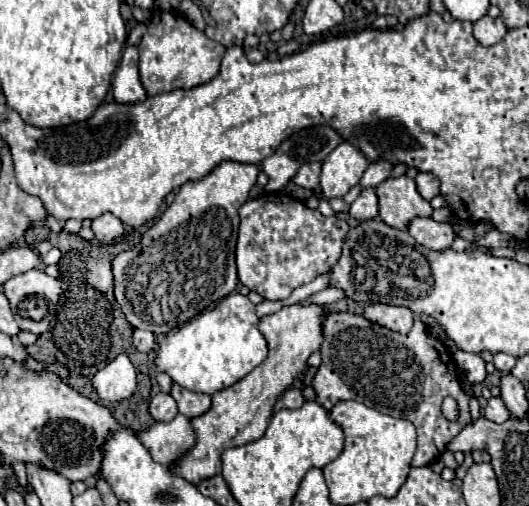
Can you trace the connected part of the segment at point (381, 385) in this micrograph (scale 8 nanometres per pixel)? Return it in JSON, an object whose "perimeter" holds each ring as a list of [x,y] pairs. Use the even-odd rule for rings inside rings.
{"perimeter":[[[350,311],[326,313],[324,323],[322,323],[322,333],[324,333],[324,343],[320,347],[322,363],[320,363],[320,367],[314,375],[314,383],[312,383],[312,387],[316,391],[316,401],[322,407],[332,409],[338,401],[352,399],[352,401],[360,401],[372,409],[378,409],[386,415],[412,421],[416,431],[418,431],[418,449],[416,449],[416,455],[412,459],[414,467],[430,465],[432,461],[436,461],[446,451],[446,445],[452,441],[452,437],[458,435],[466,423],[470,423],[468,395],[460,387],[456,363],[454,363],[450,351],[428,333],[426,325],[420,319],[414,321],[414,327],[410,329],[410,333],[400,335],[400,333],[394,333],[386,327],[380,327],[380,325],[364,319],[362,315],[350,313]],[[446,395],[452,395],[458,403],[460,415],[456,421],[448,421],[442,415],[440,407],[442,407],[442,399]]]}

